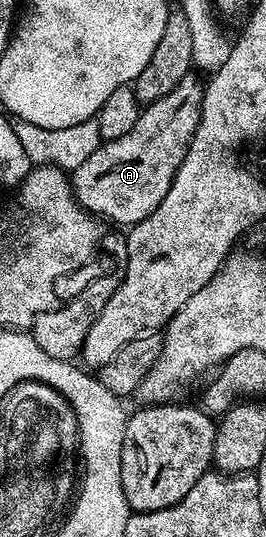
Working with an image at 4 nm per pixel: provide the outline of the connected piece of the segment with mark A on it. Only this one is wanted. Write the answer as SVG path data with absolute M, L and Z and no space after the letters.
M195 72L186 74L167 96L144 105L131 131L112 142L103 142L93 156L70 171L71 191L82 210L104 223L130 228L145 220L165 200L165 192L169 192L169 184L173 184L177 168L185 160L201 116L204 83L201 78L199 82L198 76Z

